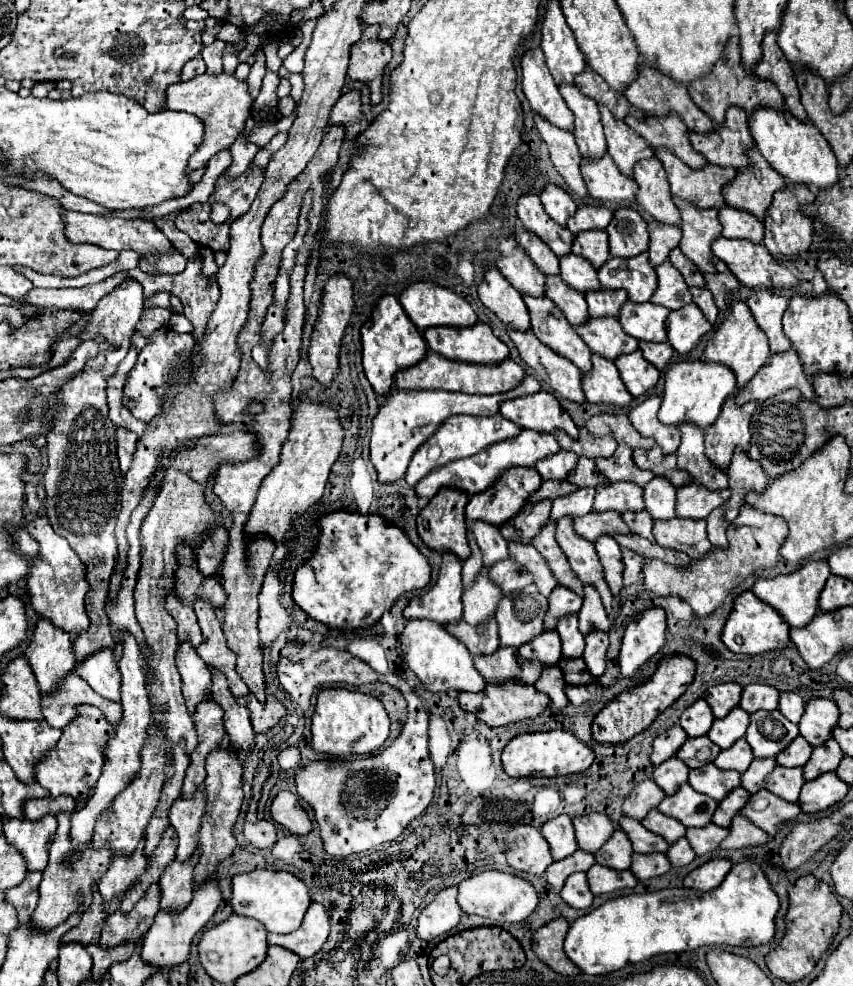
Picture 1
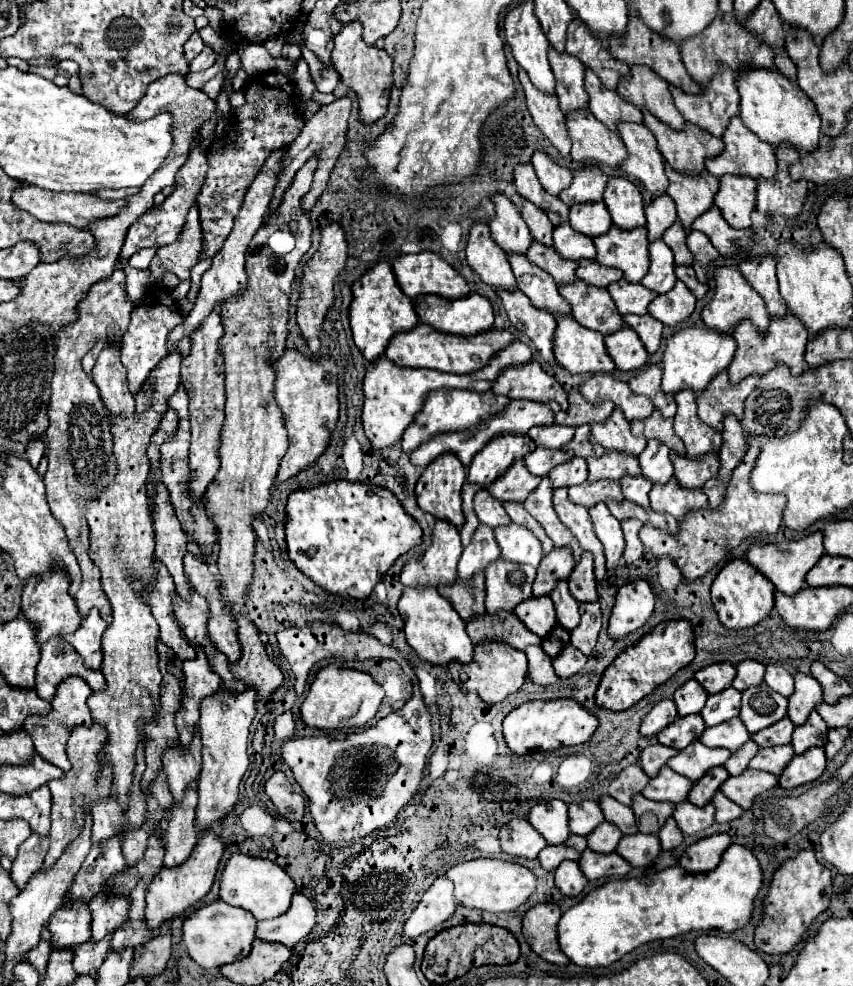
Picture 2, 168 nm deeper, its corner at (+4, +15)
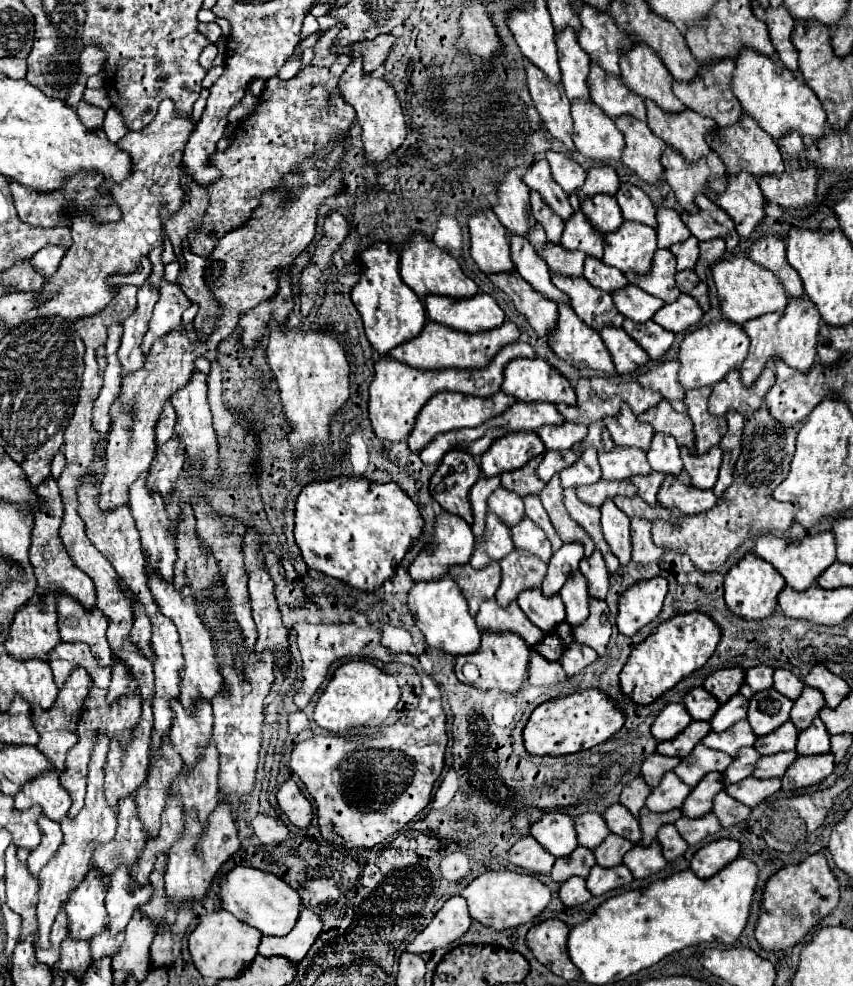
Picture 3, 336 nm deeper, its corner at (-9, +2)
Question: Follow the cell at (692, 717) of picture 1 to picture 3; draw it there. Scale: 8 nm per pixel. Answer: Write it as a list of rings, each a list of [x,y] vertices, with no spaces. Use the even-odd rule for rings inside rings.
[[[691,688],[683,698],[685,708],[689,710],[693,720],[709,720],[715,710],[719,708],[719,702],[703,688]]]

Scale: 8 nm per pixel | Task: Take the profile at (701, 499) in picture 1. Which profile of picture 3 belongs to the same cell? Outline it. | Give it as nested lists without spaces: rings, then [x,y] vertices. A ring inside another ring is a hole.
[[[715,446],[705,454],[691,454],[689,450],[681,448],[681,458],[685,464],[685,470],[691,476],[691,484],[703,490],[709,490],[717,482],[719,466],[721,466],[721,450]]]

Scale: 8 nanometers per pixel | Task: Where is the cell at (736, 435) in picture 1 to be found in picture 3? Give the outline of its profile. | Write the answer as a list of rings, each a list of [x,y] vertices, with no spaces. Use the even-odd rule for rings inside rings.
[[[773,360],[765,364],[761,376],[751,386],[745,386],[741,382],[739,370],[731,370],[727,378],[713,386],[713,392],[709,396],[709,412],[715,416],[725,416],[725,412],[733,408],[739,414],[743,414],[743,418],[751,418],[753,412],[763,404],[763,398],[773,382]]]

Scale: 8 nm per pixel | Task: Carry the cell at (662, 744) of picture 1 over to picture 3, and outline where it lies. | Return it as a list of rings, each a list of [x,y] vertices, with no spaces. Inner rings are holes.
[[[667,704],[655,718],[651,726],[651,734],[655,736],[655,740],[663,742],[675,738],[681,730],[685,730],[685,726],[689,726],[689,722],[691,716],[683,704]]]

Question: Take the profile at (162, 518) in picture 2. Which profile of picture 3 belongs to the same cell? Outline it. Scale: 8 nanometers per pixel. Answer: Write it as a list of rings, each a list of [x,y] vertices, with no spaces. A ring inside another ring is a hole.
[[[179,438],[167,440],[165,444],[157,446],[155,458],[149,468],[149,486],[161,492],[163,498],[167,500],[177,476],[183,470],[183,464],[185,464],[185,450]]]

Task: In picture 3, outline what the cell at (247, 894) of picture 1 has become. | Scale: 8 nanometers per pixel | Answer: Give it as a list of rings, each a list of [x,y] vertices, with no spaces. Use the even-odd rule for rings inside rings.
[[[251,866],[231,868],[219,880],[217,896],[221,900],[223,910],[231,912],[237,920],[257,928],[261,934],[273,934],[273,936],[287,934],[299,918],[299,906],[301,906],[299,894],[275,874],[269,874],[269,872],[251,868]]]

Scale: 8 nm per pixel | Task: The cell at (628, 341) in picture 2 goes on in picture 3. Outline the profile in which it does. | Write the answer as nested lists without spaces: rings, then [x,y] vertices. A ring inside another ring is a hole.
[[[607,326],[607,328],[599,330],[599,334],[601,334],[605,346],[609,348],[619,374],[629,374],[649,362],[649,356],[645,354],[645,350],[641,350],[641,346],[637,346],[633,342],[633,338],[629,338],[629,334],[625,334],[623,328]]]

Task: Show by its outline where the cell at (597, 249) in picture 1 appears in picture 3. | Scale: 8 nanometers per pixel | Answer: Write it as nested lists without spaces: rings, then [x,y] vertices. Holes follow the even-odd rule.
[[[597,194],[593,198],[585,198],[585,202],[581,202],[581,210],[601,232],[613,232],[623,224],[621,210],[613,196]]]

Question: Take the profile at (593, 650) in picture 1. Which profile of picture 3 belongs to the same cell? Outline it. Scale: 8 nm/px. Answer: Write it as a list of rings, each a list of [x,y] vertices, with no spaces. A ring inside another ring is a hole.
[[[597,598],[589,600],[589,610],[591,610],[589,618],[579,626],[571,626],[571,632],[577,642],[591,646],[599,656],[603,656],[611,636],[609,610],[605,600],[597,600]]]

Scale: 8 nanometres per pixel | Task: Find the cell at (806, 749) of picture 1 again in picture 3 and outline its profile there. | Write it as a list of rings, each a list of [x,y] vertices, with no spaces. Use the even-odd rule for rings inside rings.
[[[787,720],[783,726],[779,726],[777,730],[773,730],[771,734],[759,736],[755,742],[755,750],[759,754],[775,754],[781,750],[795,750],[795,742],[797,742],[797,728],[793,726],[791,720]]]

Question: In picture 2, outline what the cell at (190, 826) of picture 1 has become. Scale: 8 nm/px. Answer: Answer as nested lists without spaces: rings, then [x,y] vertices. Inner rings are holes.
[[[196,731],[196,737],[194,737],[188,753],[184,753],[184,749],[180,749],[180,747],[166,749],[162,769],[166,775],[168,789],[174,795],[174,801],[180,803],[186,787],[198,779],[200,769],[202,769],[202,743],[200,743],[198,731]]]

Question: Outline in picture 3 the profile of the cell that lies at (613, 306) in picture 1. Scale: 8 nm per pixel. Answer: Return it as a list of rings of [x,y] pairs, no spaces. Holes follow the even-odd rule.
[[[593,256],[585,258],[583,276],[589,280],[591,286],[595,286],[599,290],[605,290],[605,292],[613,292],[613,290],[625,288],[629,284],[627,278],[621,274],[621,270],[609,268],[599,258],[593,258]]]

